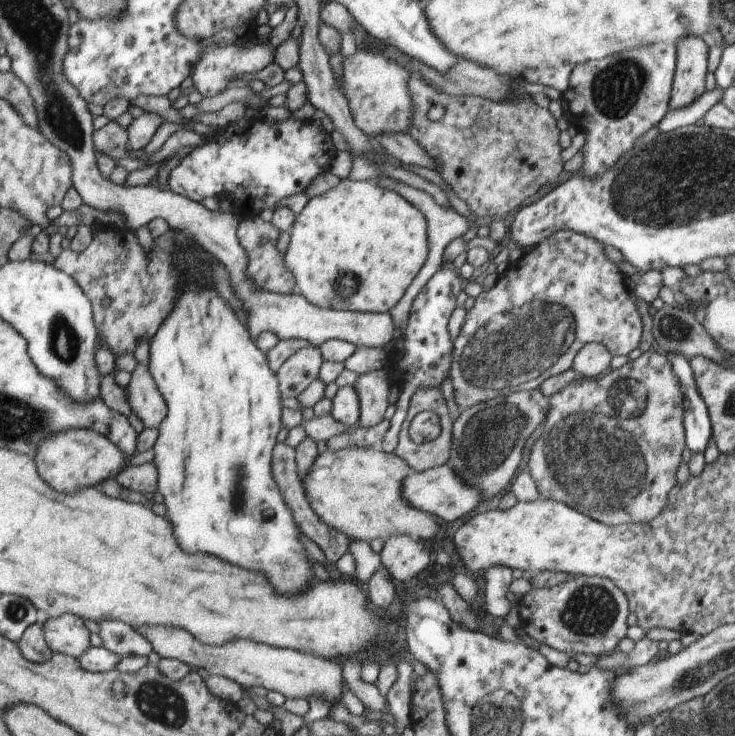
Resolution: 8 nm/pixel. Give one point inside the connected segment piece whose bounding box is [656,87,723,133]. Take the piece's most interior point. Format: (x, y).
(686, 115)

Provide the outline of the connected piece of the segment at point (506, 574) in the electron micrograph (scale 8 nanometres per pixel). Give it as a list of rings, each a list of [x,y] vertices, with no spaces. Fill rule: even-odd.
[[[492,566],[484,571],[485,587],[483,598],[485,598],[485,610],[493,618],[504,618],[509,609],[505,593],[513,580],[511,569],[506,566]]]

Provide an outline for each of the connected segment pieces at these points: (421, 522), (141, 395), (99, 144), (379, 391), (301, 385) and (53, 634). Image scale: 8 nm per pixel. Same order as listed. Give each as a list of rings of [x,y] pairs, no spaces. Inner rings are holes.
[[[345,447],[338,451],[326,450],[317,456],[311,469],[301,480],[301,486],[311,510],[314,510],[327,526],[343,533],[349,540],[361,539],[369,543],[374,538],[385,540],[390,536],[407,535],[419,541],[430,541],[440,530],[433,515],[412,507],[404,500],[403,482],[409,471],[411,468],[395,453],[385,453],[370,447]]]
[[[135,365],[126,386],[132,412],[147,428],[157,428],[165,416],[165,404],[145,365]]]
[[[111,121],[107,126],[94,132],[96,148],[112,159],[121,160],[128,156],[129,136],[117,121]]]
[[[377,369],[359,375],[352,384],[358,396],[358,426],[364,429],[375,426],[383,420],[383,412],[387,405],[389,387],[385,372]]]
[[[309,346],[294,352],[277,371],[281,398],[295,397],[317,379],[322,358],[317,347]]]
[[[71,613],[59,618],[44,618],[46,641],[54,653],[80,658],[91,648],[91,632],[85,626],[85,619]]]

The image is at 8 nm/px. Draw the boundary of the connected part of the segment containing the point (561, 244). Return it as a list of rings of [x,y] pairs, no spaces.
[[[557,231],[543,241],[539,242],[535,248],[528,252],[523,252],[519,259],[499,274],[488,290],[481,291],[474,298],[473,306],[464,313],[464,321],[456,336],[453,349],[452,369],[449,371],[450,380],[454,394],[454,401],[458,408],[463,411],[465,408],[472,407],[480,402],[487,402],[490,398],[513,394],[515,391],[528,391],[537,389],[545,380],[553,375],[565,372],[571,368],[575,354],[579,352],[585,344],[601,343],[612,356],[627,356],[637,344],[639,344],[639,334],[641,334],[641,318],[637,314],[637,308],[633,300],[627,294],[627,288],[623,284],[622,272],[615,268],[605,256],[603,256],[603,246],[595,239],[589,238],[583,233],[573,231]]]

